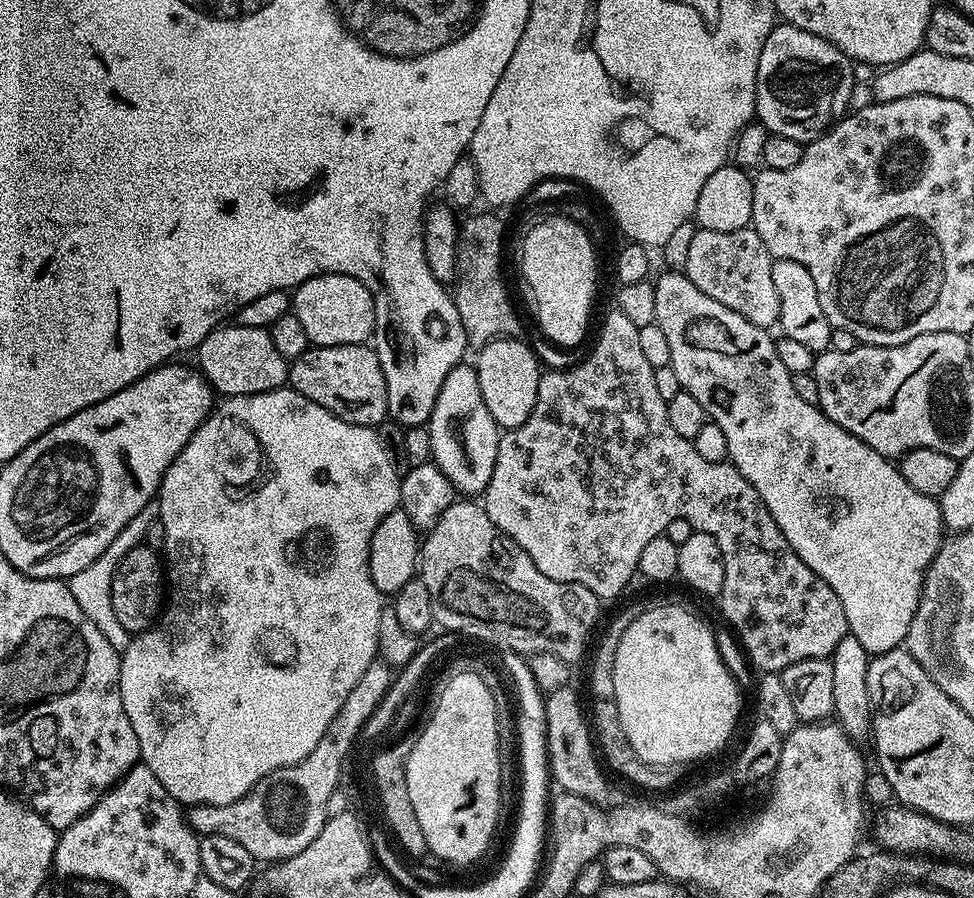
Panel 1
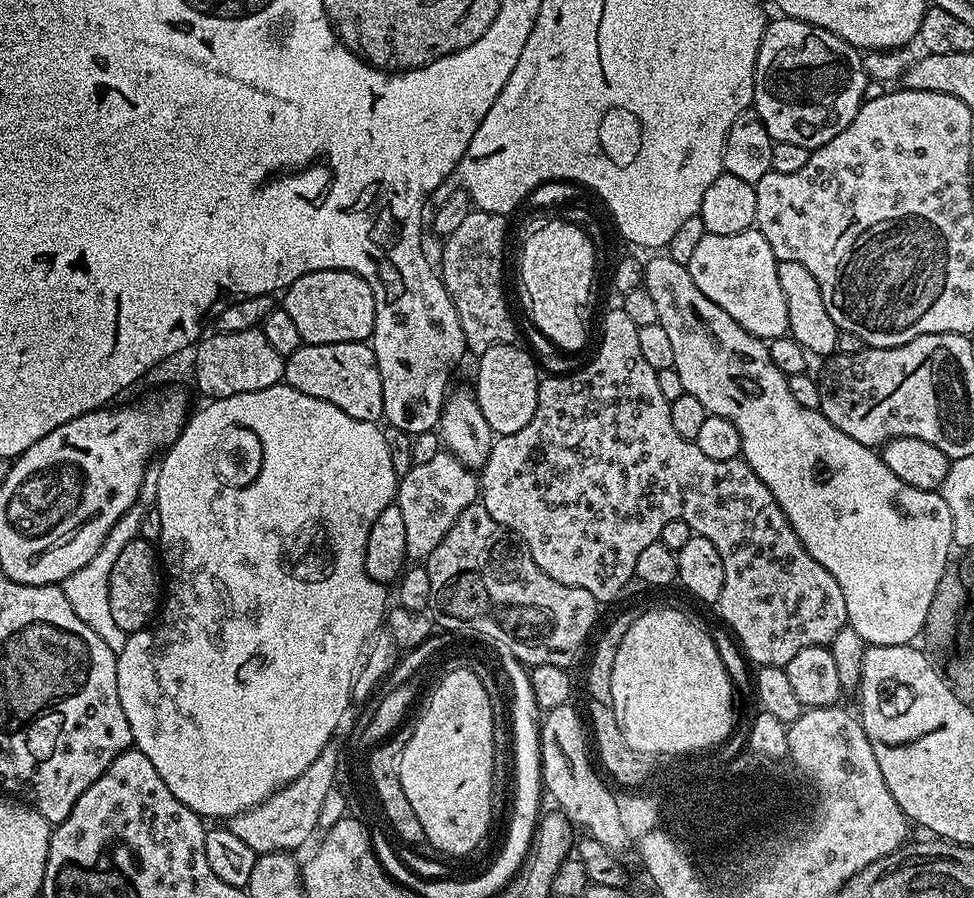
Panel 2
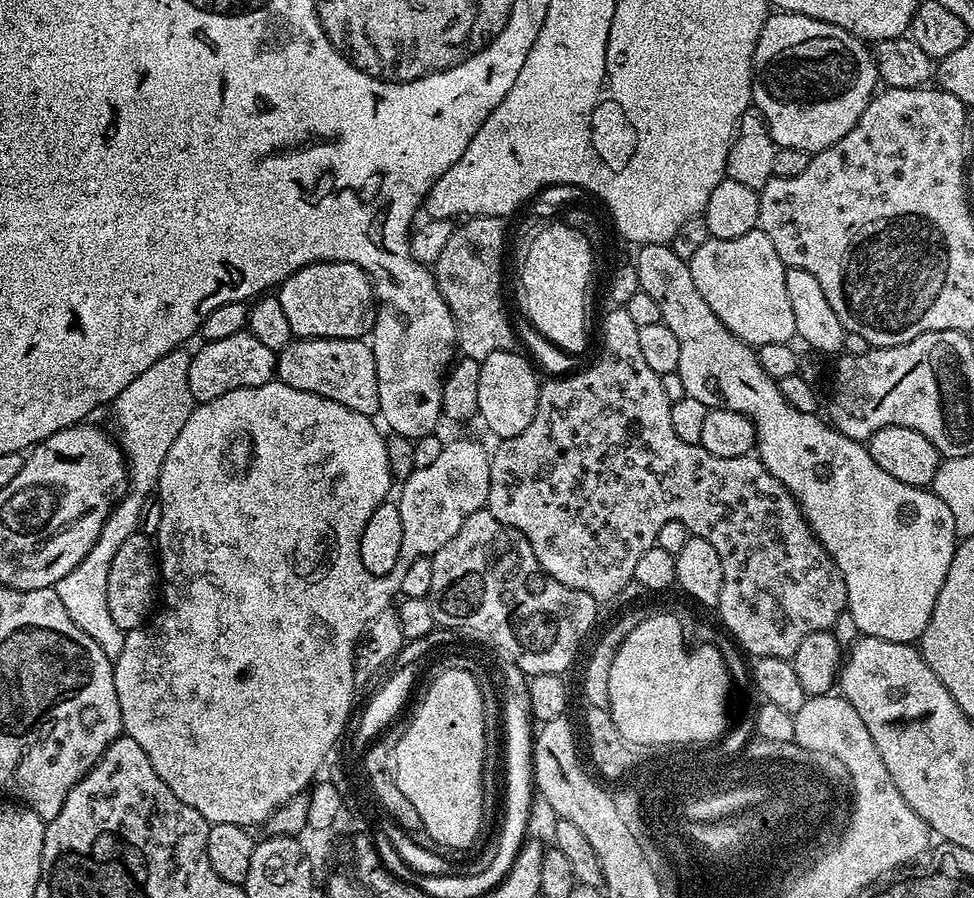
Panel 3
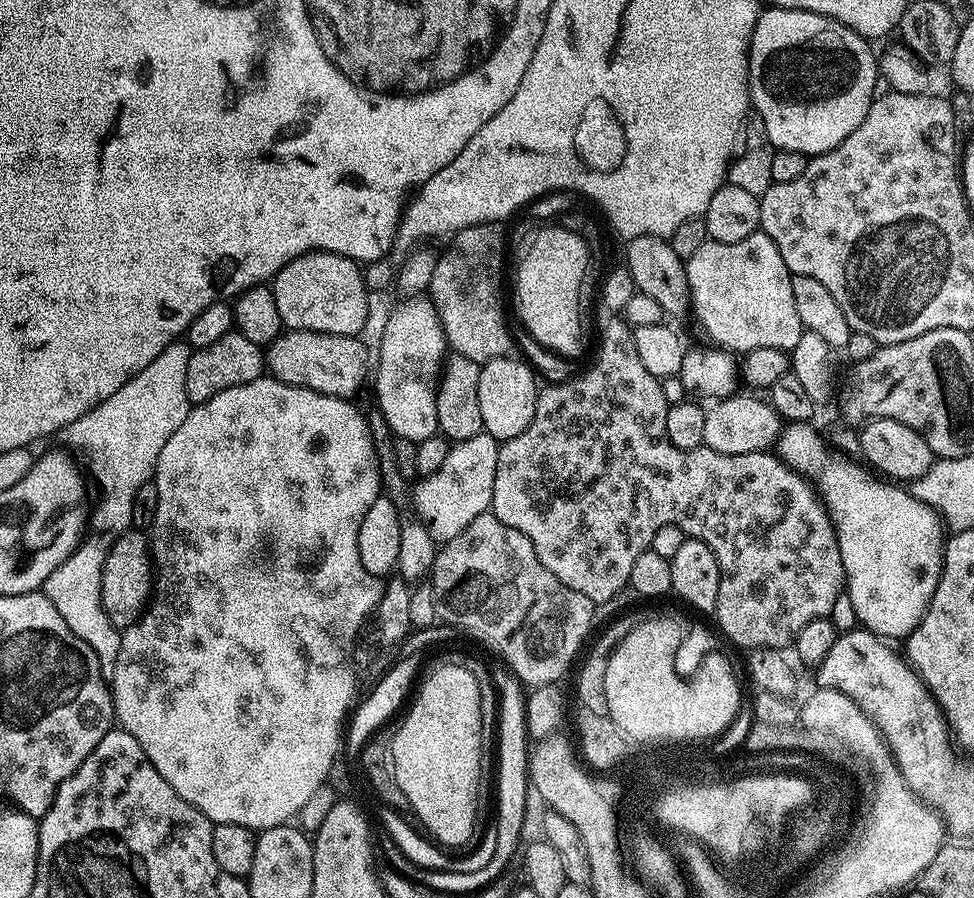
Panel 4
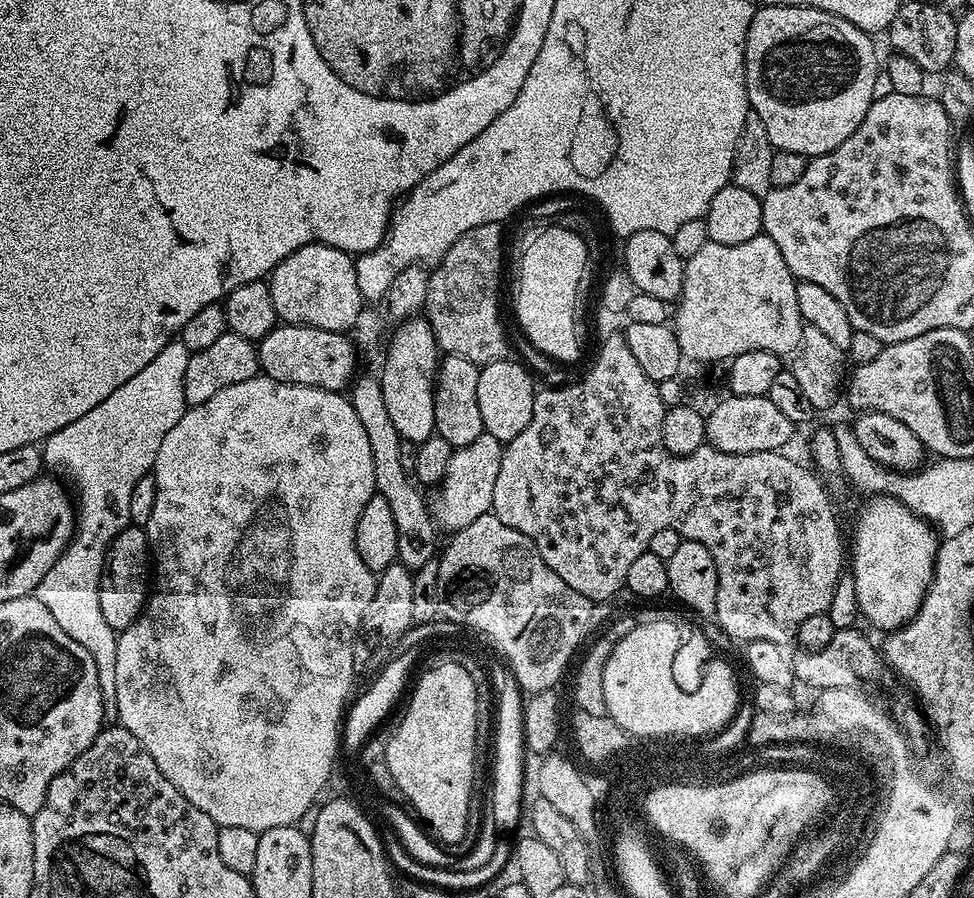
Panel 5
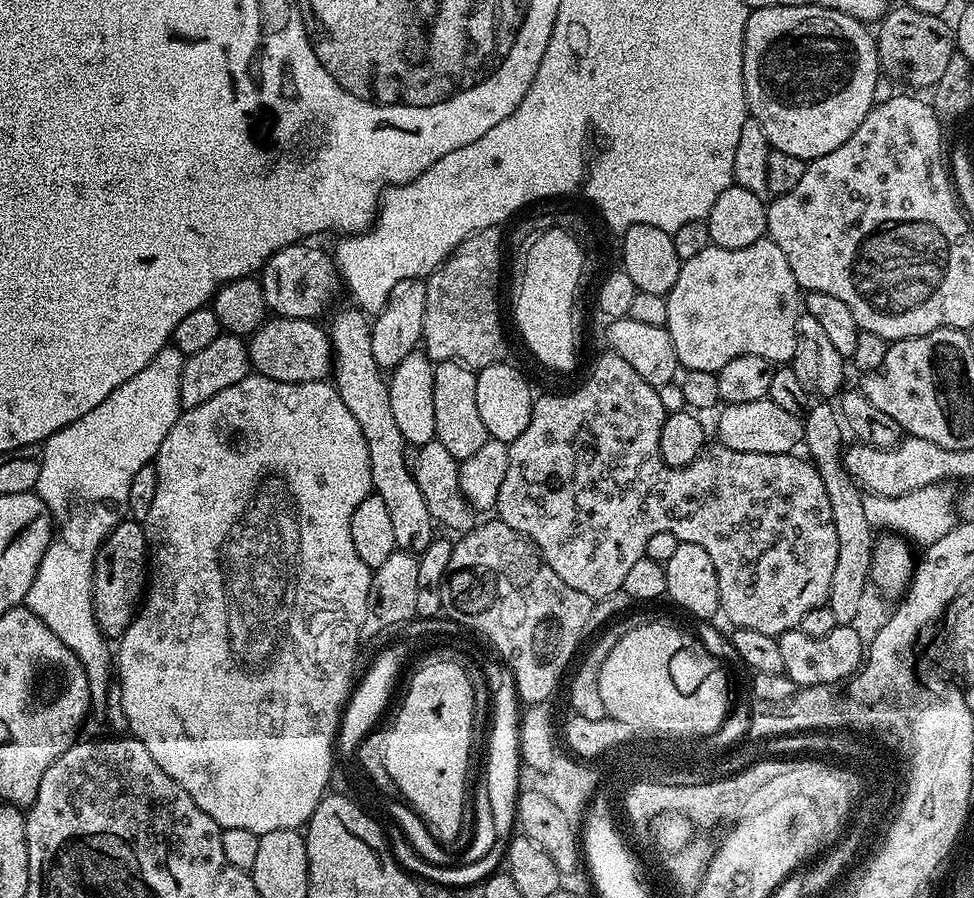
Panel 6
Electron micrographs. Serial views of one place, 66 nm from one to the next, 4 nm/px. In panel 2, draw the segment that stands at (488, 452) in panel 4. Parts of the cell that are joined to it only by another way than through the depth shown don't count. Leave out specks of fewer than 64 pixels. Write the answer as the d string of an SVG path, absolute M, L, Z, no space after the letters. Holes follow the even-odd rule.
M441 450L427 462L413 464L410 471L397 481L394 503L405 521L406 548L411 561L420 562L437 548L458 514L479 497L479 477L452 453Z

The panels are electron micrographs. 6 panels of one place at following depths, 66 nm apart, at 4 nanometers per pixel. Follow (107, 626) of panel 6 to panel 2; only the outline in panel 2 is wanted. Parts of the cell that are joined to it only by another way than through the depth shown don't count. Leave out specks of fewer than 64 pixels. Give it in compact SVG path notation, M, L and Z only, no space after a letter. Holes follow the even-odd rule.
M139 538L131 540L117 556L114 570L110 570L110 611L124 632L140 632L153 623L162 604L162 561L157 545Z

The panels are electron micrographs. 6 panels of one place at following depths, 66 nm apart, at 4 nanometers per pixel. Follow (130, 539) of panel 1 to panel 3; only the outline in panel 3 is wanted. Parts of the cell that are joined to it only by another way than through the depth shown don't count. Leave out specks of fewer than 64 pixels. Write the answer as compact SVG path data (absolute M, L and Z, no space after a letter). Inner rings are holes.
M181 346L166 353L150 370L138 374L122 394L114 401L116 408L116 432L114 439L120 445L120 451L126 457L128 465L128 491L115 504L106 518L90 554L54 585L58 598L62 598L62 606L66 606L66 614L74 618L77 626L82 626L98 646L102 646L102 654L106 654L115 662L118 654L122 654L125 632L114 623L110 615L110 606L106 606L106 577L110 574L110 562L114 562L114 554L122 547L122 542L130 538L139 526L142 502L157 491L162 474L162 462L166 462L166 454L170 454L170 446L174 446L174 438L178 438L178 430L186 426L186 418L190 418L194 401L190 394L188 367L192 361L192 352Z

